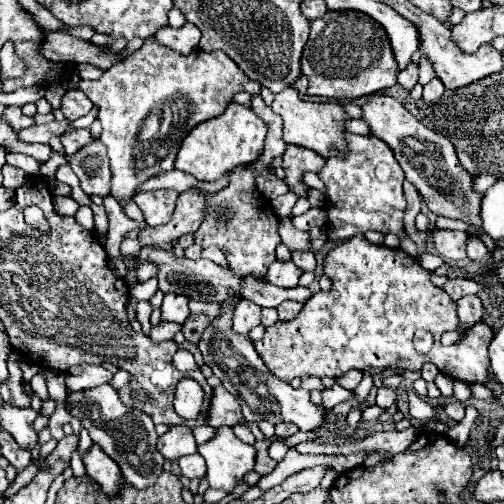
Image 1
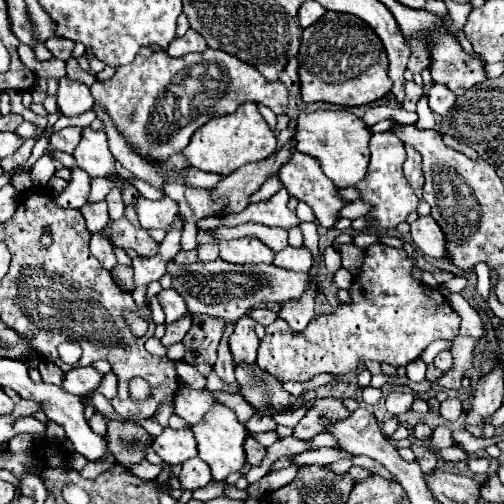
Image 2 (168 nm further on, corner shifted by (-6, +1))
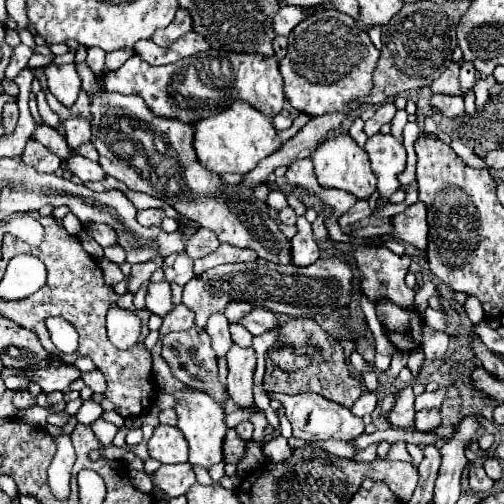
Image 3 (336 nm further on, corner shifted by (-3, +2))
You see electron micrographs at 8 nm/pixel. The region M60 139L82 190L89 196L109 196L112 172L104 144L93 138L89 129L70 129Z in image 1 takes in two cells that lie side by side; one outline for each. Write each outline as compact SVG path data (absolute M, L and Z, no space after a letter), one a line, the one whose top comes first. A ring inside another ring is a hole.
M70 129L61 139L64 154L71 157L80 152L81 148L88 147L88 144L96 143L97 138L93 138L89 129Z
M99 141L81 148L80 152L68 157L73 172L81 182L81 188L88 194L105 198L110 195L112 172L108 151Z

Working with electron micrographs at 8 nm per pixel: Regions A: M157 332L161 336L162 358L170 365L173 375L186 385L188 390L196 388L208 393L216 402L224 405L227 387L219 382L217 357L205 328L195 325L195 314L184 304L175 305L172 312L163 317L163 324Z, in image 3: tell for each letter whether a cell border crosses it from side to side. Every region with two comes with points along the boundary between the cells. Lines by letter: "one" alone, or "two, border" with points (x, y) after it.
A: two, border (195, 325), (183, 330), (170, 331), (161, 337)

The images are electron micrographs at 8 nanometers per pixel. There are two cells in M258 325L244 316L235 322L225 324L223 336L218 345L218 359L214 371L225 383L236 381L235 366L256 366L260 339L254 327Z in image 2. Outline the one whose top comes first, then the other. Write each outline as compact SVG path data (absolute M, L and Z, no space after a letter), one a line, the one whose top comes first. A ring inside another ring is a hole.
M244 316L235 322L235 329L229 339L229 348L235 366L256 366L260 339L254 327L258 325Z
M232 322L225 324L223 336L218 345L218 359L214 365L215 373L222 381L228 384L236 381L235 365L228 342L234 329L235 325Z

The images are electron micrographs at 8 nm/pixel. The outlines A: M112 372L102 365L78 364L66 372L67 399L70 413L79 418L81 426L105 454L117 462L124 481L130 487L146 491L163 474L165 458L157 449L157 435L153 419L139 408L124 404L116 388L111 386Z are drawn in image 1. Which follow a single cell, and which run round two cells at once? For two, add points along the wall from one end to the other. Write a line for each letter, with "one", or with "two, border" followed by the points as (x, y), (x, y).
A: two, border (109, 383), (102, 383), (87, 389), (68, 392)

